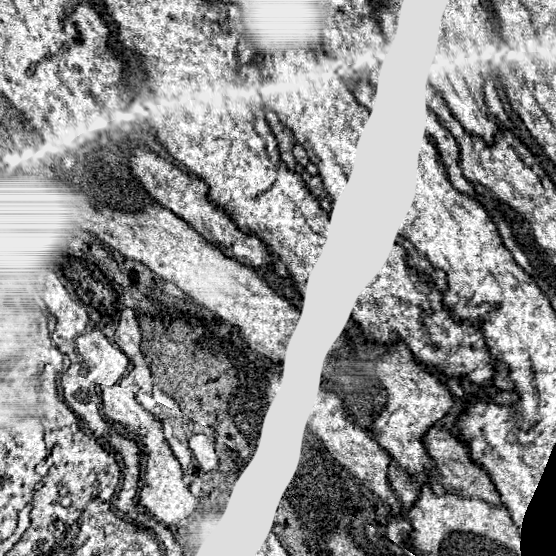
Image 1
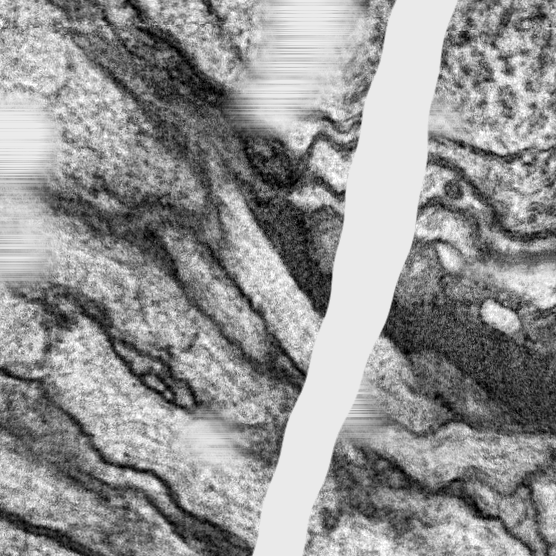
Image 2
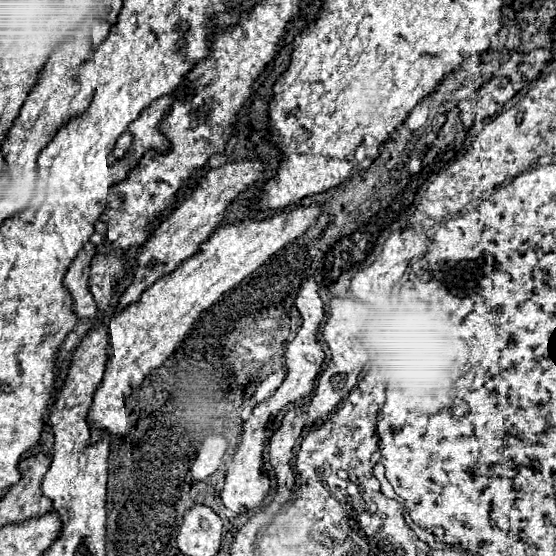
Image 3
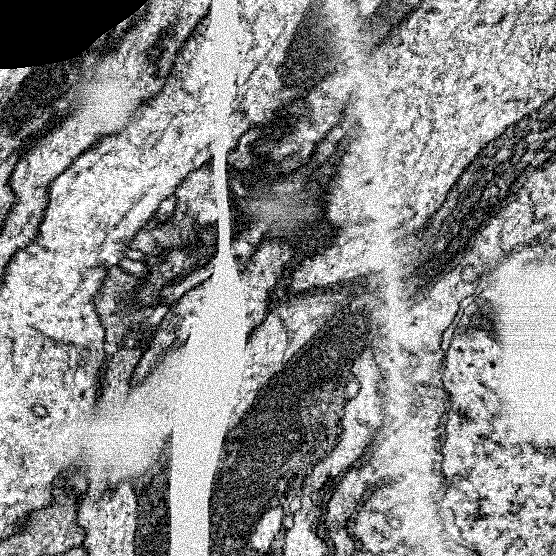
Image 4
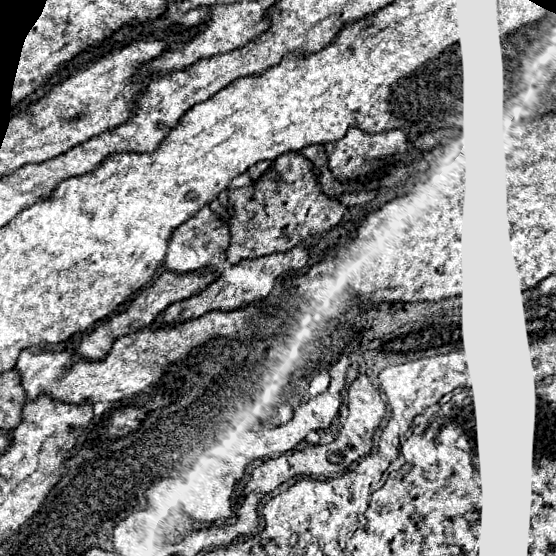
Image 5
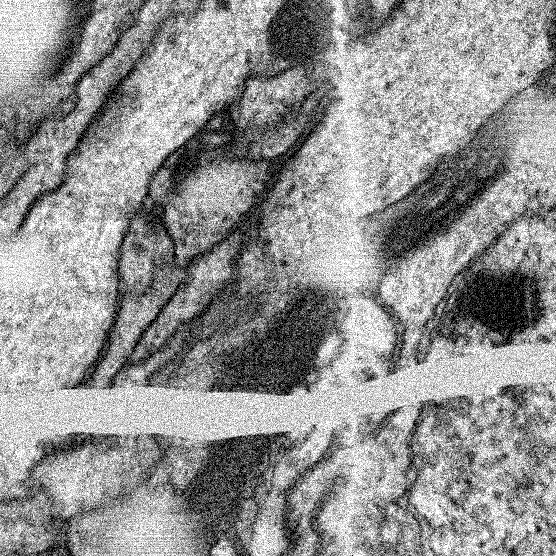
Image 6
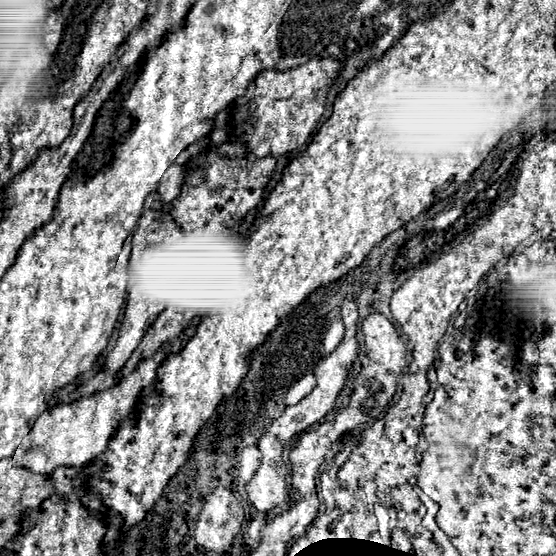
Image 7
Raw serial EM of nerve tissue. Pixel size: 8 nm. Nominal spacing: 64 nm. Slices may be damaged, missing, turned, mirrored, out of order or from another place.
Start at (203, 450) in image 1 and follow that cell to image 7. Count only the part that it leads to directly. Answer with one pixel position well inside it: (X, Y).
(222, 517)

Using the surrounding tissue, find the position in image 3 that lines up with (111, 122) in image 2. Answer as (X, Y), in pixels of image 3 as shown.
(378, 96)

